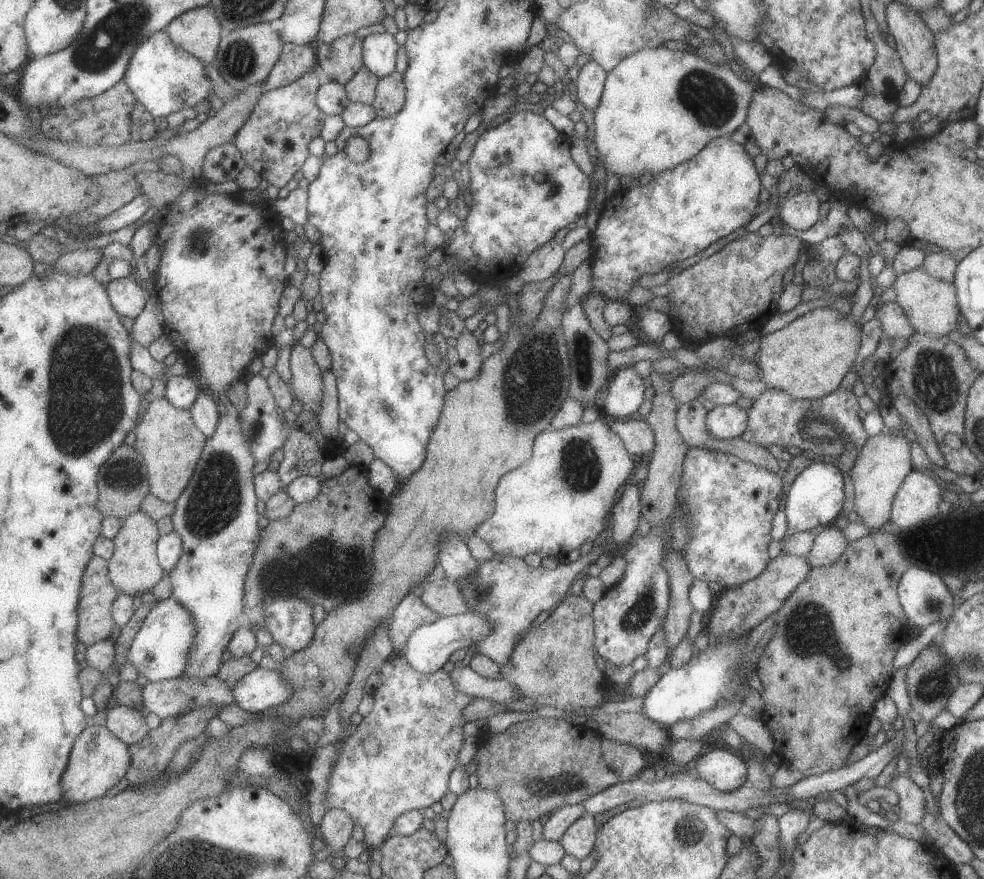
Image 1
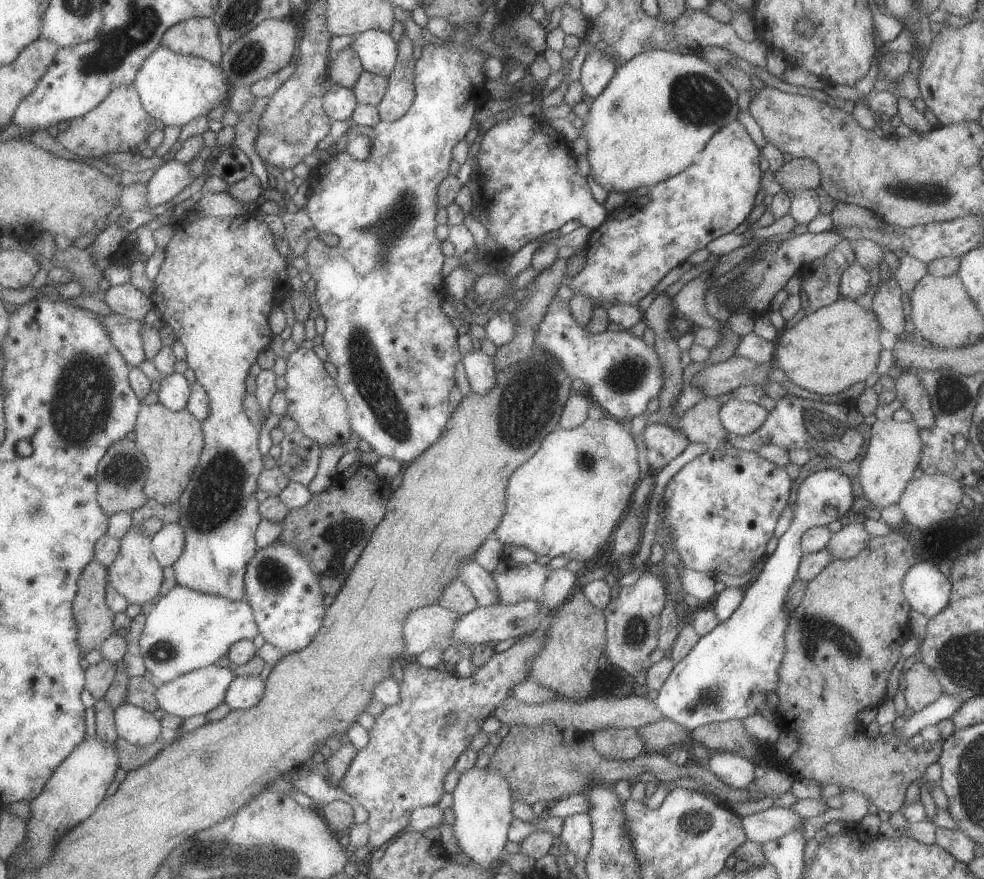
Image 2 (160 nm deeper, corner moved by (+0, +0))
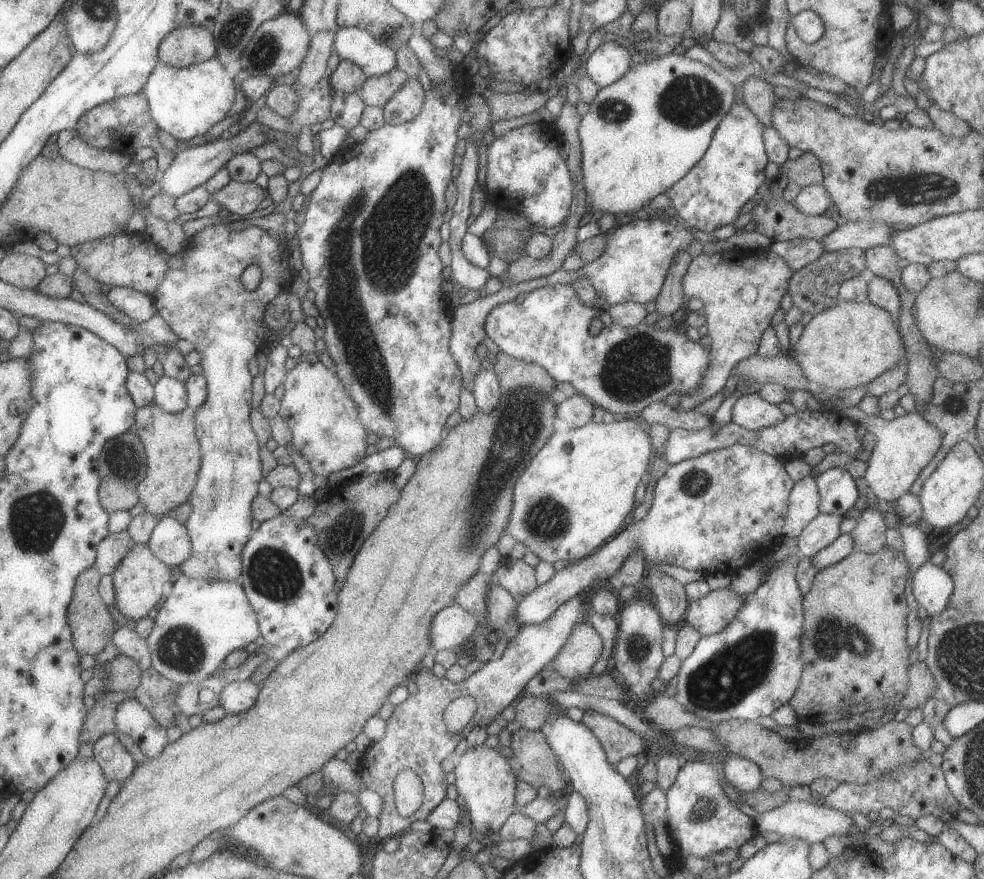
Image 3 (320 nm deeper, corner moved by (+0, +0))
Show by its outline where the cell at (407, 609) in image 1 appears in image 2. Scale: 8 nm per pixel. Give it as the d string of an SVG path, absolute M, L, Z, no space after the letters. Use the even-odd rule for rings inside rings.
M427 606L407 614L403 622L403 659L415 659L427 648L447 649L453 646L451 628L457 618L459 615L441 606Z

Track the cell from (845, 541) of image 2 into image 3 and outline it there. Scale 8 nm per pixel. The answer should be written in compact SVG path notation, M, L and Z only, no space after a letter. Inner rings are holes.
M865 509L856 519L851 535L853 552L876 553L886 544L884 516L877 509Z

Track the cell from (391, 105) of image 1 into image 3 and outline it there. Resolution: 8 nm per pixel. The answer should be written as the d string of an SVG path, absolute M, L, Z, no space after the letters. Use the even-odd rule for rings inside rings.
M410 78L382 106L382 115L387 125L400 125L412 121L423 108L424 94L417 78Z

